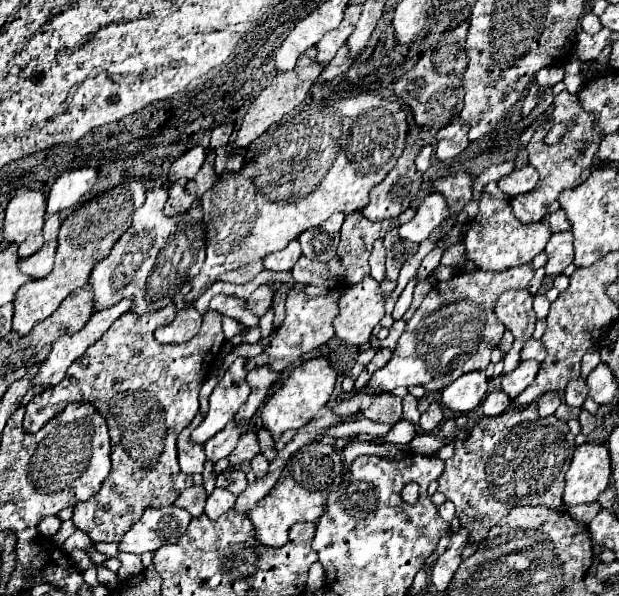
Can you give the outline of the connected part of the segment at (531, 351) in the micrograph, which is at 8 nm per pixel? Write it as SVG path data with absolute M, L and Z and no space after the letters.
M530 339L530 341L524 345L520 357L522 357L522 361L534 359L534 361L540 363L540 361L546 357L546 349L544 349L544 345L542 345L538 339Z

